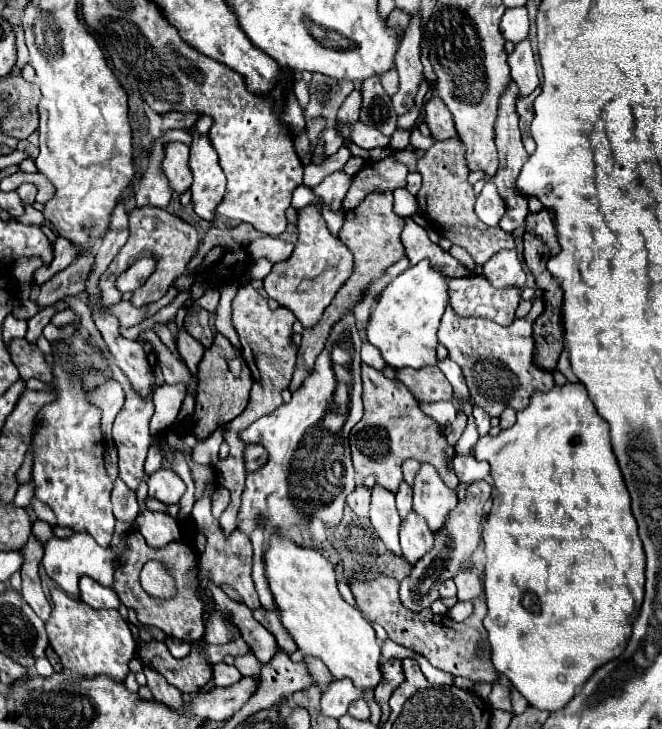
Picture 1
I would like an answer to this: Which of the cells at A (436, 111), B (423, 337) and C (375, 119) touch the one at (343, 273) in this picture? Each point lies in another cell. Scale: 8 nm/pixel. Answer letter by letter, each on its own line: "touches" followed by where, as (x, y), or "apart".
A: apart
B: apart
C: apart

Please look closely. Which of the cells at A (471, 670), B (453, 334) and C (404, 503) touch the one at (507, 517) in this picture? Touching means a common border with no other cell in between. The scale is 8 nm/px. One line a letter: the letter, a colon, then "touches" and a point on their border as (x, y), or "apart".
A: touches (486, 634)
B: touches (533, 393)
C: apart

